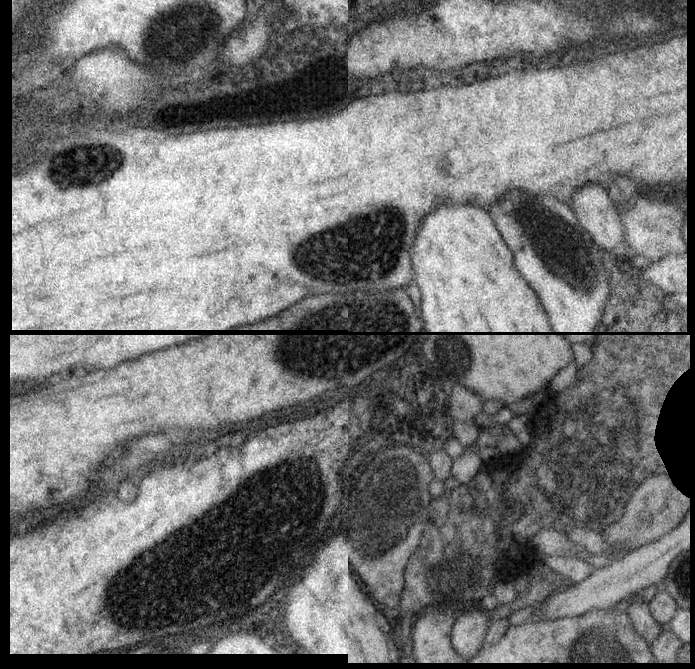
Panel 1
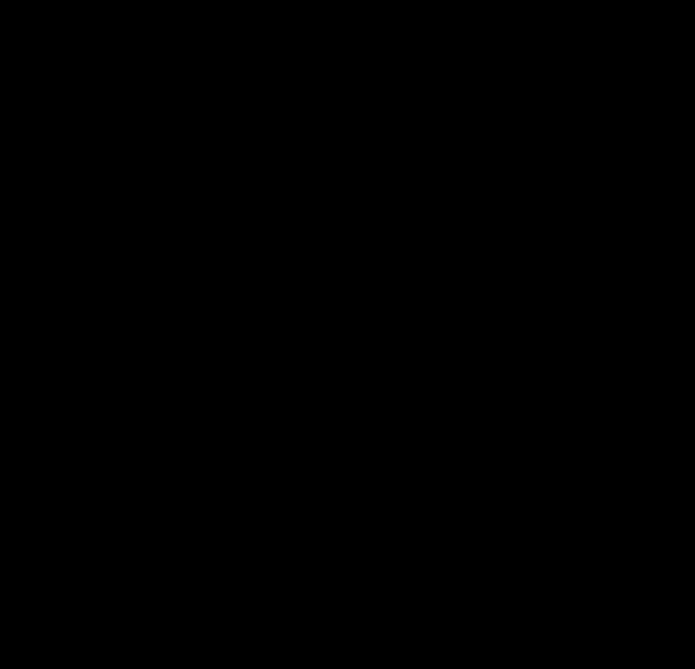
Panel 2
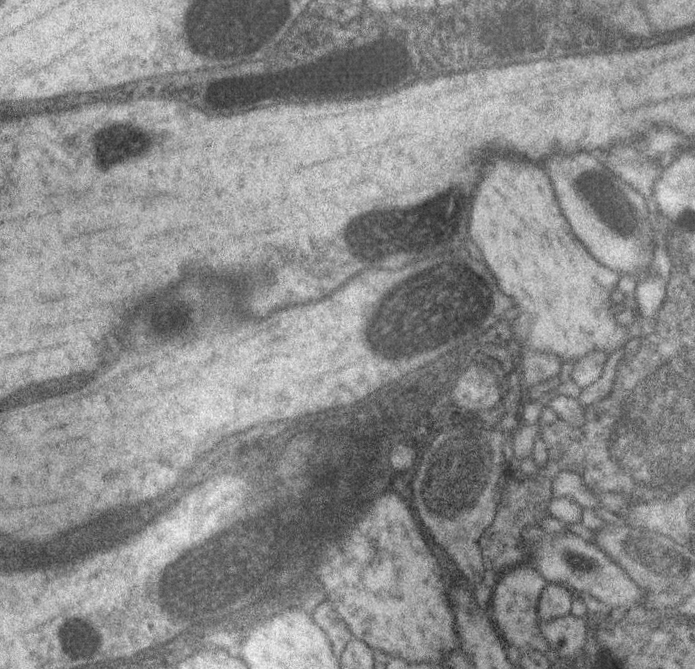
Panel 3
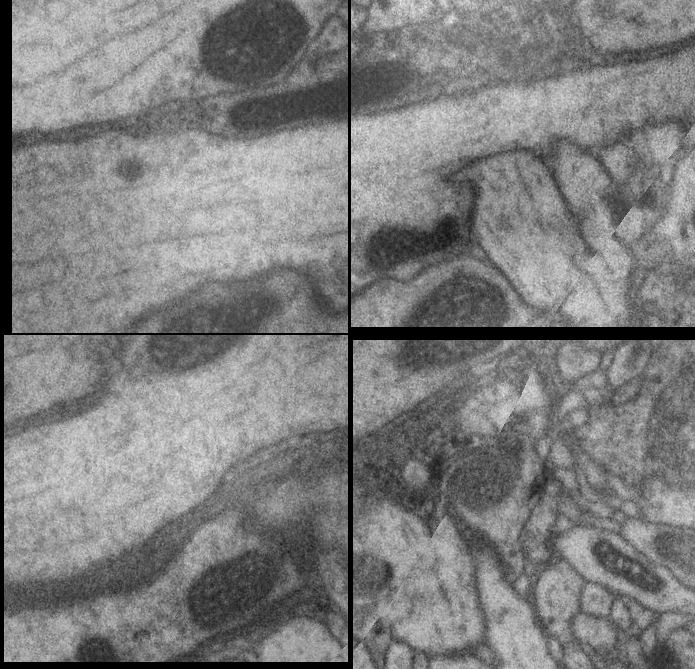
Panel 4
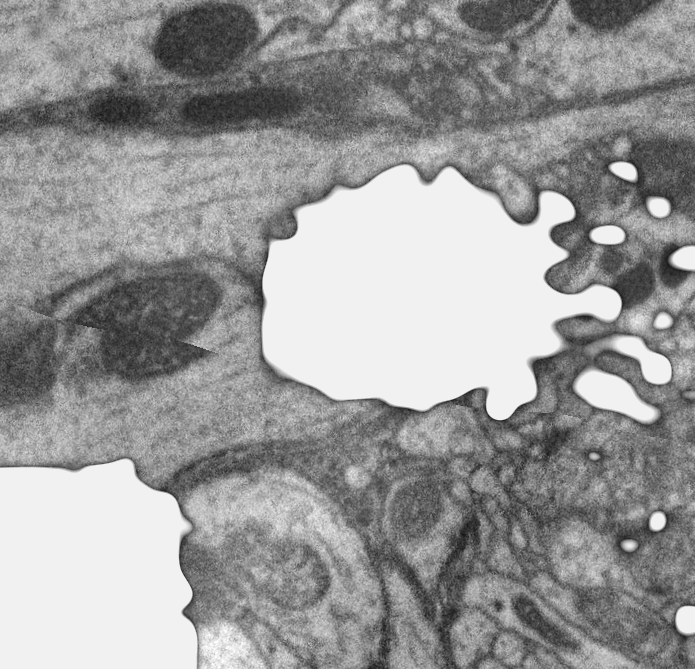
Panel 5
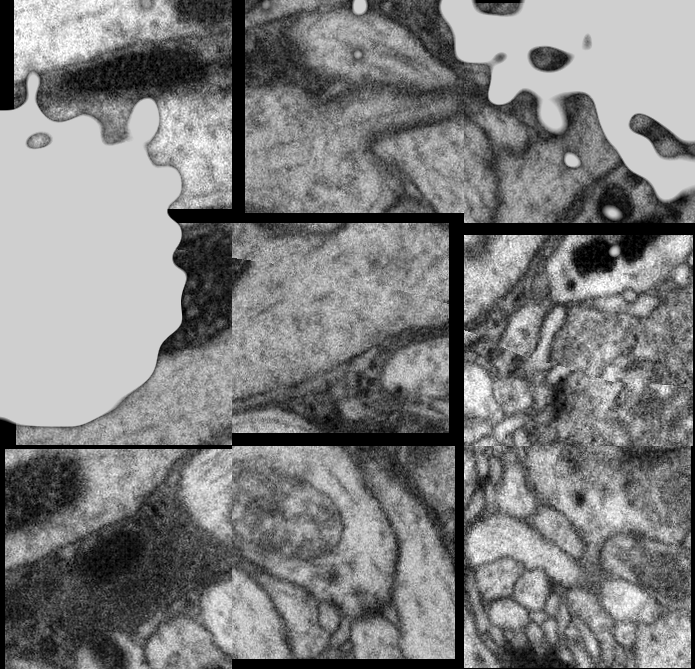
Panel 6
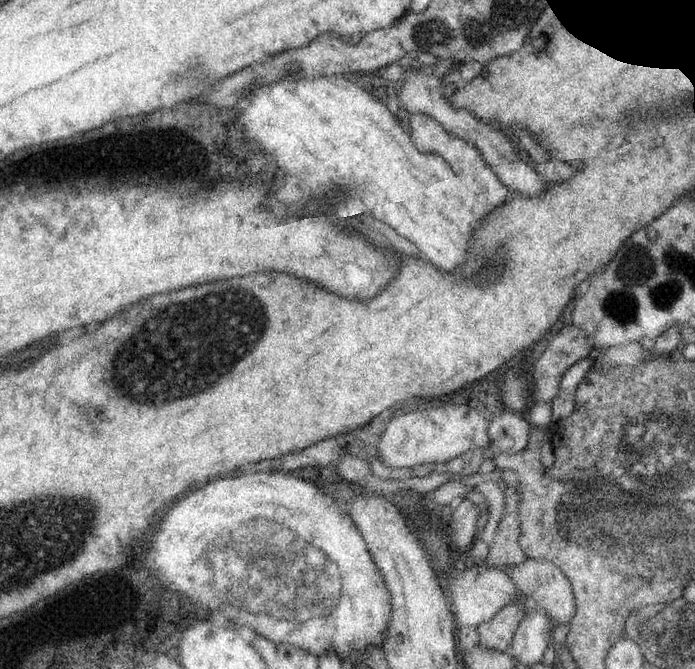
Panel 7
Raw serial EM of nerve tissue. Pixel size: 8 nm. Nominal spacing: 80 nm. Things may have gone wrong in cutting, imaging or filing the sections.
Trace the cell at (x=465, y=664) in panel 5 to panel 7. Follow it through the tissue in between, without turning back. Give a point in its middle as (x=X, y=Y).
(x=496, y=634)

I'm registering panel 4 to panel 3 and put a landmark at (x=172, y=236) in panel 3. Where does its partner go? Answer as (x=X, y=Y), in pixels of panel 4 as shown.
(x=196, y=261)

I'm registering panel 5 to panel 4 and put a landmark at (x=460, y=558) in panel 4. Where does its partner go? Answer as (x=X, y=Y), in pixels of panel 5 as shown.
(x=380, y=596)

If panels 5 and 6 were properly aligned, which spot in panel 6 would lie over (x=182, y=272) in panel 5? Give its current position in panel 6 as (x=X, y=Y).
(x=208, y=240)

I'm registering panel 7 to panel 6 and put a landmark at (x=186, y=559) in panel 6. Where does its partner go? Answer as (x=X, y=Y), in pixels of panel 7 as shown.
(x=177, y=610)

